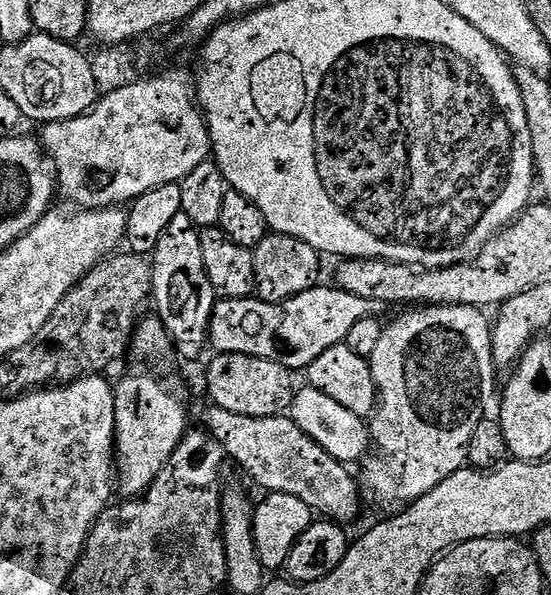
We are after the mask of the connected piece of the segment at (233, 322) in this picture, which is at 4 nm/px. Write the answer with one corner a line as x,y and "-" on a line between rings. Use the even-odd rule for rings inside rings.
335,285
323,286
311,287
283,303
267,303
258,297
219,299
211,314
210,346
215,346
214,350
221,355
245,353
249,357
265,357
265,361
277,361
292,372
302,372
325,349
347,343
351,330
377,311
373,301
340,291

